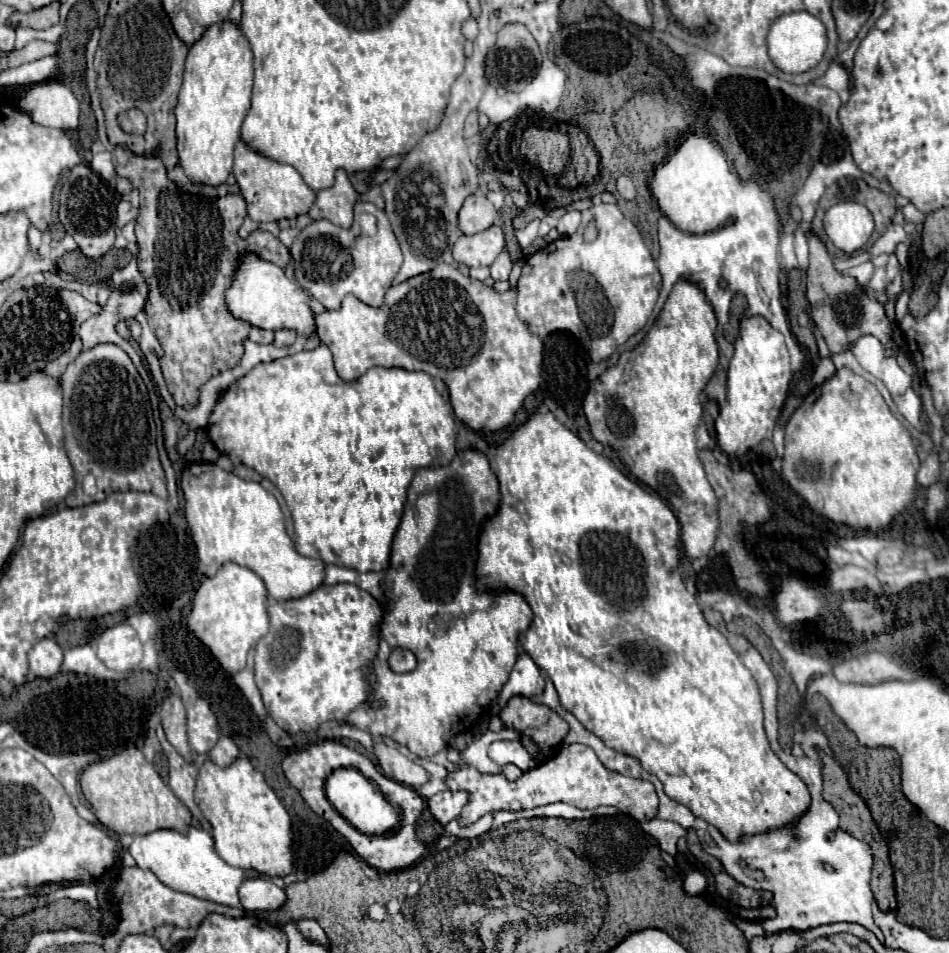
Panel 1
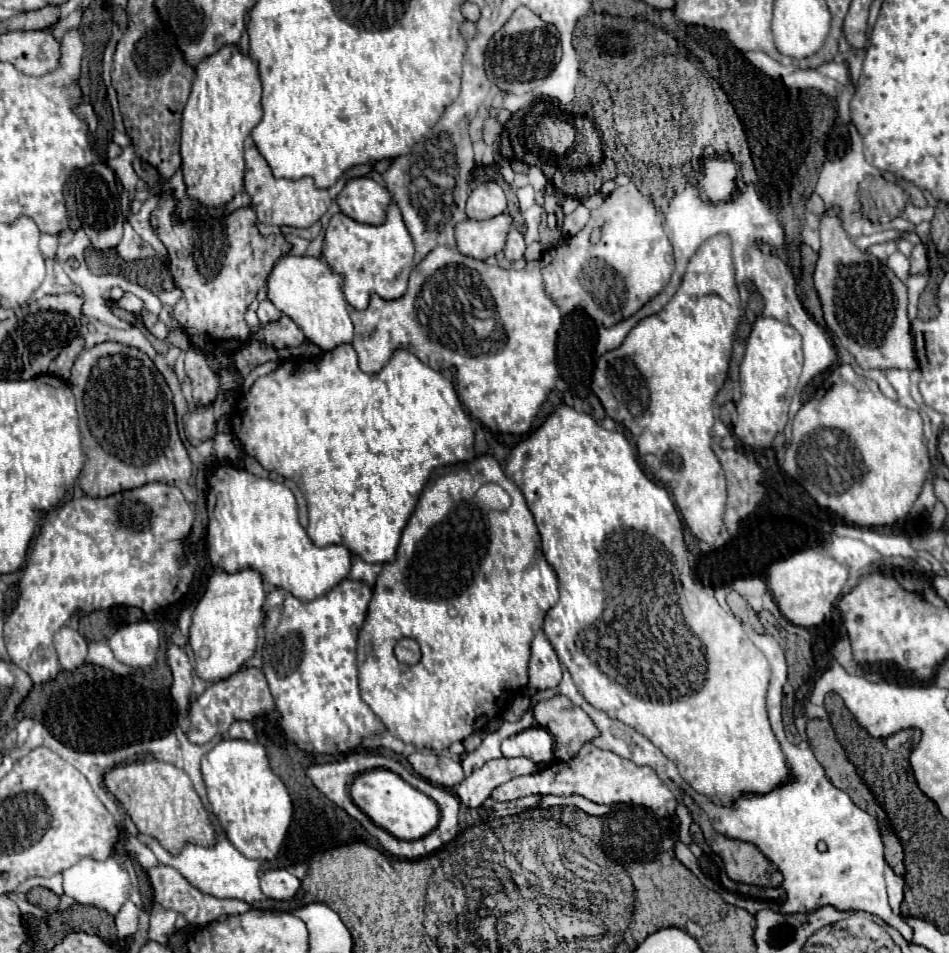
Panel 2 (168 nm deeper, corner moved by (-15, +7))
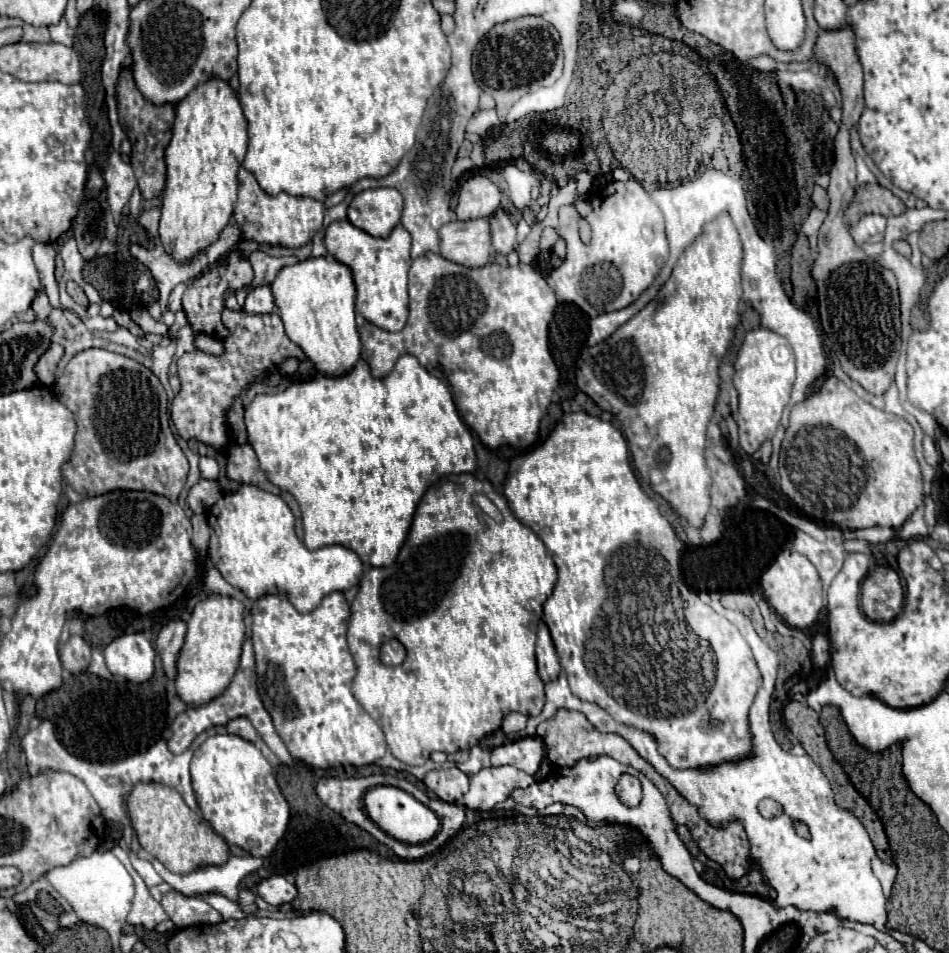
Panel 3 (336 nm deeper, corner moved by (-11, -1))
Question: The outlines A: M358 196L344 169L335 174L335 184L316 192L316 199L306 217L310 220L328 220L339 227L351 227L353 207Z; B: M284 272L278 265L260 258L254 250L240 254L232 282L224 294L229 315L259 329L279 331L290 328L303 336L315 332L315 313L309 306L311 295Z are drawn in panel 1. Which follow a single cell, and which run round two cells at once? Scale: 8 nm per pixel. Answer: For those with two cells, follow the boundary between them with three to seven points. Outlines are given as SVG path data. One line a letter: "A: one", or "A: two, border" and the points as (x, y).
A: one
B: one

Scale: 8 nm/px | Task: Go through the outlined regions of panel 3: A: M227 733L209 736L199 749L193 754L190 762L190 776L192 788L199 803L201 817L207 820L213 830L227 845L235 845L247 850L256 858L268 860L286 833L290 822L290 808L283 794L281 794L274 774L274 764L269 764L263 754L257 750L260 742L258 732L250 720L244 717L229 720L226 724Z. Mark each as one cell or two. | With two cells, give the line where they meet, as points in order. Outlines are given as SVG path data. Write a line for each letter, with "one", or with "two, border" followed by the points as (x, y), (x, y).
A: two, border (227, 733), (241, 736), (256, 744)

